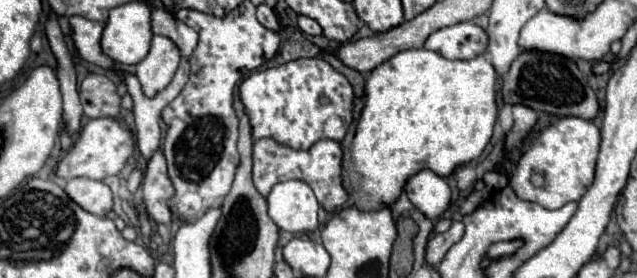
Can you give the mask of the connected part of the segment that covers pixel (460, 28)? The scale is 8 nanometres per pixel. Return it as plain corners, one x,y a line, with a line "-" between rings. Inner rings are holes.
459,22
433,32
427,38
425,48
439,52
449,60
469,60
477,54
485,54
487,44
489,36
481,26
475,22

